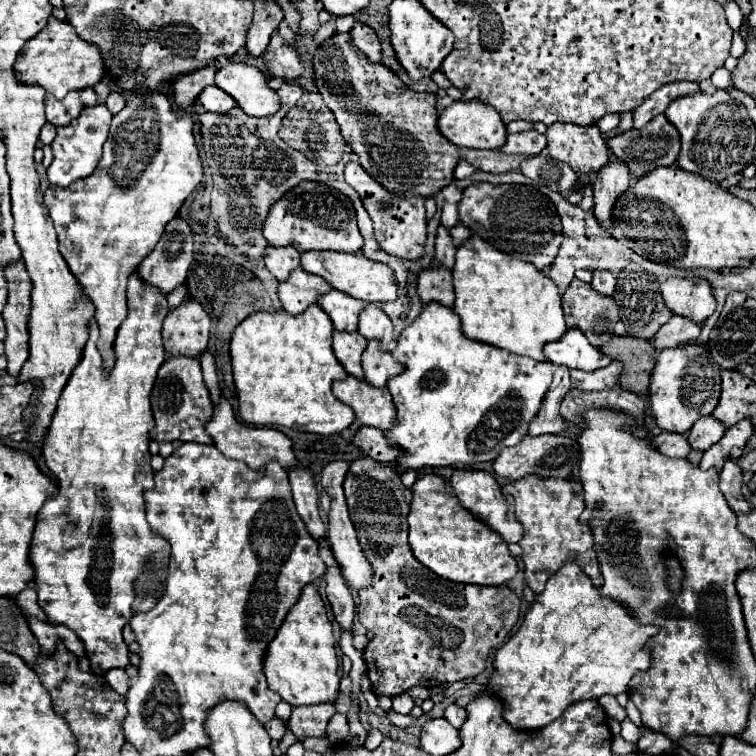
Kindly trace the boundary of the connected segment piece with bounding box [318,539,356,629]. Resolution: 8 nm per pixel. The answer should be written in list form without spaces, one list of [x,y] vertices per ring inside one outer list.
[[[326,539],[318,541],[318,553],[326,563],[324,579],[326,579],[326,595],[332,605],[332,613],[340,623],[340,629],[352,629],[354,615],[356,615],[354,599],[344,581],[344,575],[340,573],[340,565],[336,565],[336,557],[332,557],[332,547],[328,545]]]

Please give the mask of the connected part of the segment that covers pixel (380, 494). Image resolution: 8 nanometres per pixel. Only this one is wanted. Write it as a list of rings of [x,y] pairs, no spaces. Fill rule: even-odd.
[[[368,455],[358,457],[356,461],[350,463],[350,469],[346,473],[344,495],[350,511],[386,511],[386,513],[350,513],[350,519],[358,531],[358,539],[364,547],[364,553],[370,559],[376,573],[372,587],[360,593],[360,605],[358,605],[358,621],[368,631],[374,633],[372,641],[364,649],[366,673],[374,693],[394,697],[406,693],[414,685],[434,687],[460,679],[472,679],[478,673],[482,673],[490,649],[500,647],[504,643],[506,635],[510,633],[510,629],[518,619],[520,613],[518,595],[508,585],[480,587],[436,577],[436,573],[432,573],[428,567],[416,561],[414,553],[410,553],[412,549],[408,543],[398,543],[406,541],[408,533],[406,517],[410,511],[412,491],[402,485],[400,475],[398,471],[394,471],[394,467],[380,461],[372,461],[372,457]]]

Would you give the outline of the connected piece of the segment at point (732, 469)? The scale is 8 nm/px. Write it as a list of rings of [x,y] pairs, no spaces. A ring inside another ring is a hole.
[[[724,459],[724,467],[720,471],[720,491],[736,513],[750,511],[750,505],[742,495],[742,469],[736,459]]]

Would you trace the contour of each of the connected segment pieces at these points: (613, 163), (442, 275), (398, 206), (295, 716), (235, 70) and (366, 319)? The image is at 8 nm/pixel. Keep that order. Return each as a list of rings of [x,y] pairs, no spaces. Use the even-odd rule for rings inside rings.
[[[610,157],[608,165],[598,173],[596,181],[592,183],[594,191],[594,215],[598,221],[602,221],[602,227],[610,227],[612,207],[620,193],[624,193],[630,185],[632,173],[628,173],[628,165],[624,161],[616,161],[616,157]]]
[[[428,267],[418,273],[418,295],[422,303],[440,301],[442,305],[454,303],[454,289],[452,289],[452,273],[450,269]]]
[[[352,155],[350,163],[344,169],[346,181],[358,191],[370,219],[374,221],[374,235],[380,243],[380,247],[396,257],[402,259],[418,259],[424,255],[424,243],[426,243],[426,211],[424,211],[424,199],[422,197],[400,197],[394,193],[388,193],[372,175],[364,171],[364,167],[358,163],[358,157]]]
[[[336,703],[300,705],[300,707],[292,707],[292,715],[288,723],[298,741],[304,737],[322,737],[334,713],[336,713]]]
[[[228,63],[216,73],[216,85],[238,101],[238,107],[254,117],[264,117],[280,111],[282,103],[274,89],[268,85],[270,77],[248,63]]]
[[[368,303],[362,313],[360,313],[360,323],[358,331],[368,339],[368,341],[380,341],[380,347],[384,351],[390,349],[392,343],[392,321],[390,317],[380,309],[376,303]]]

